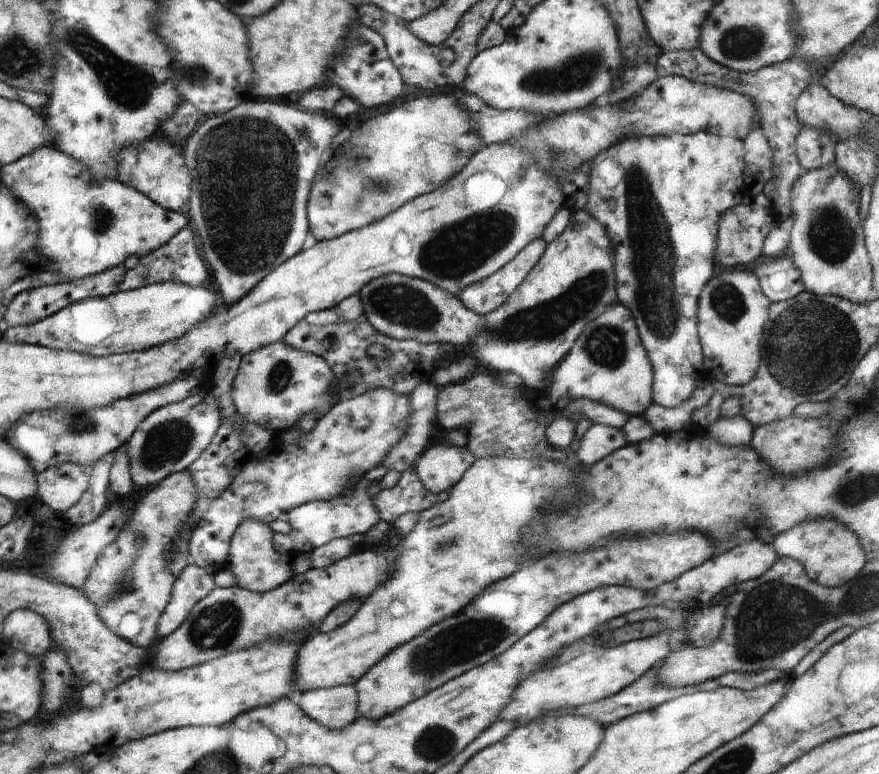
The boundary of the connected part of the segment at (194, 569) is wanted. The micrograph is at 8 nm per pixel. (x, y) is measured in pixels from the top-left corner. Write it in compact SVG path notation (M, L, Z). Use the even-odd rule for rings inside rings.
M189 563L176 578L173 592L158 622L160 640L177 630L190 615L194 606L204 597L204 592L215 589L214 569Z

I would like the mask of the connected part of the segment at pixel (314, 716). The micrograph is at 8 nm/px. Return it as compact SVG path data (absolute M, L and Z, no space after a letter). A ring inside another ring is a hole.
M355 685L316 688L294 697L300 710L314 722L326 728L342 730L359 717Z

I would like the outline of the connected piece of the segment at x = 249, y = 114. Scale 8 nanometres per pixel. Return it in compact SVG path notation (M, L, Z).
M259 98L247 99L222 115L208 116L183 146L184 164L192 178L190 227L194 226L194 234L198 234L198 254L212 270L212 283L220 301L227 305L241 301L262 278L301 253L309 231L307 206L313 182L322 161L343 135L334 118Z

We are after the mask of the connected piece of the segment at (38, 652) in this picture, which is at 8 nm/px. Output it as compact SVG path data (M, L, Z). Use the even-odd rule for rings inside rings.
M17 609L6 618L5 640L18 652L42 657L49 652L53 636L49 624L36 612Z

